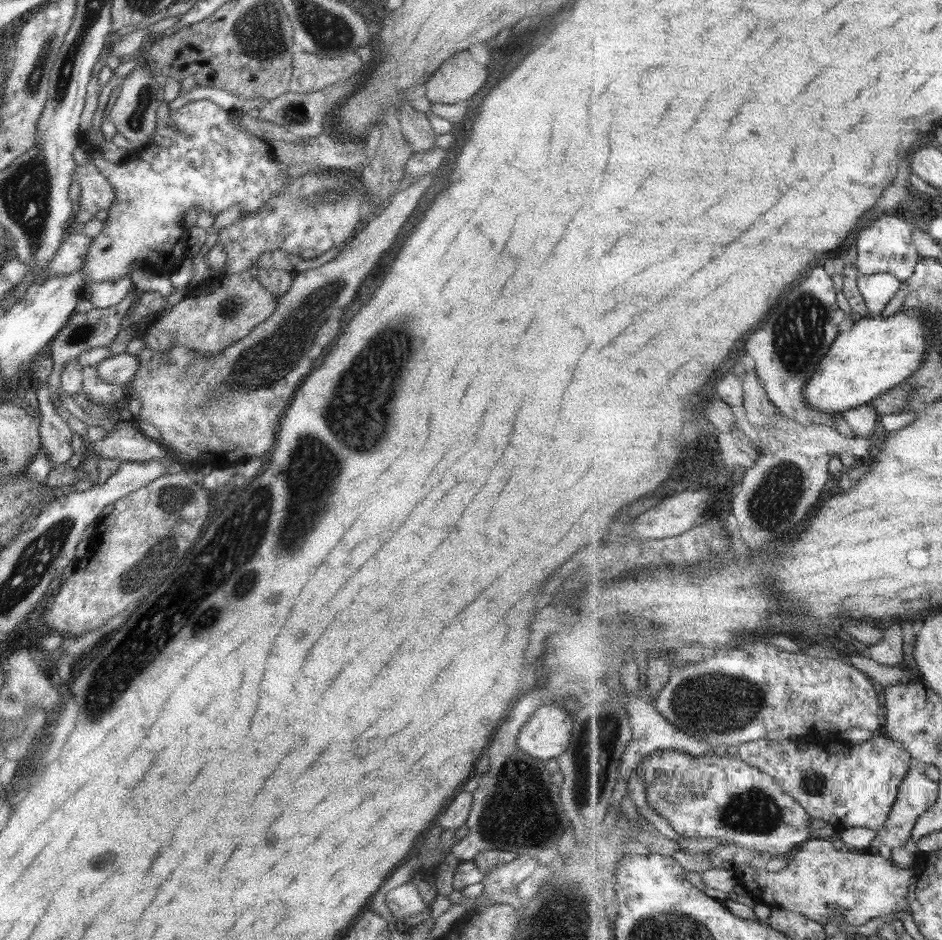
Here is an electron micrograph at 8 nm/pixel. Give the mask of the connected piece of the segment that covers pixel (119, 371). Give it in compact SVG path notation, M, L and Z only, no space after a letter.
M121 353L117 356L103 358L101 362L94 364L96 377L107 384L118 384L125 386L135 374L137 361L133 355Z

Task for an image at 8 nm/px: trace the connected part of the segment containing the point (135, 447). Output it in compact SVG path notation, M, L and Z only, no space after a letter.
M134 419L117 420L109 429L106 437L88 442L83 459L76 468L81 470L86 480L97 480L97 462L103 458L119 461L147 461L164 458L167 450L157 440L144 436L136 426Z

